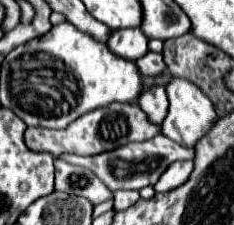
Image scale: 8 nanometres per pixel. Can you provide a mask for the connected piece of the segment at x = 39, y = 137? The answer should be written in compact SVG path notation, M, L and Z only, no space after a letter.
M111 104L109 108L99 108L99 112L89 112L87 116L81 116L65 130L45 130L45 128L27 128L25 130L25 144L31 150L43 150L51 152L53 158L59 158L63 152L73 154L95 154L105 152L109 148L117 148L129 142L143 142L151 136L159 134L159 126L151 124L147 120L147 114L137 104Z

